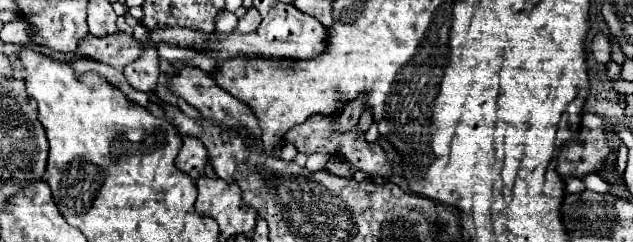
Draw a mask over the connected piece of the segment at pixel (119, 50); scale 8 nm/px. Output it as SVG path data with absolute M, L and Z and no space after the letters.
M90 33L80 41L78 53L86 55L90 59L96 59L100 63L112 65L112 67L126 67L128 63L136 61L140 53L144 53L146 47L140 45L132 35L128 33L112 33L112 37L92 37Z

